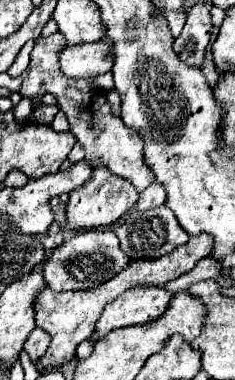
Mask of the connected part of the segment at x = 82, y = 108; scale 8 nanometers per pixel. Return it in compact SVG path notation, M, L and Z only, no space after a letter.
M61 33L53 37L37 37L35 47L31 51L31 63L27 69L27 77L19 89L21 97L33 99L45 93L51 93L57 97L59 111L65 113L69 121L69 131L77 137L77 141L85 149L85 161L91 167L105 165L113 175L119 175L133 183L133 187L141 193L145 187L153 183L153 175L149 167L143 163L143 139L125 123L113 115L111 105L105 97L93 97L99 87L91 79L71 79L67 75L61 75L59 69L59 53L67 47L67 41Z

